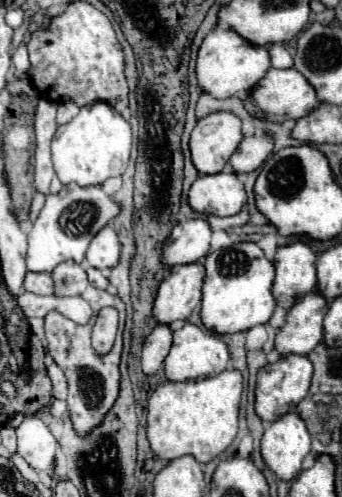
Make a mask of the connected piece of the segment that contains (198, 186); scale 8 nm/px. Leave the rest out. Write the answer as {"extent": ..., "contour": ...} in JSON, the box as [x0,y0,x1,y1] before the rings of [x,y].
{"extent":[187,173,247,217],"contour":[[[215,173],[215,175],[199,175],[191,189],[187,203],[205,215],[229,217],[241,211],[245,205],[247,195],[243,191],[243,183],[237,179],[235,173]]]}

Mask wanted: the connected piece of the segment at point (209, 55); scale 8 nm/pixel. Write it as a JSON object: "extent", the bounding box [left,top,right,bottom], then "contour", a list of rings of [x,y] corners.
{"extent":[195,25,269,99],"contour":[[[217,25],[201,43],[197,53],[197,65],[195,75],[199,81],[199,87],[217,99],[227,99],[235,95],[247,95],[259,79],[265,77],[269,63],[269,51],[259,45],[251,45],[243,37],[239,37],[235,31],[231,31],[225,25]]]}

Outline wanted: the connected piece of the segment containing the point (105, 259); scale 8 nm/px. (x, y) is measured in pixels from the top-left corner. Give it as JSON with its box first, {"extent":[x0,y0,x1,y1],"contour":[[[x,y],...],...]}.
{"extent":[85,225,121,269],"contour":[[[107,225],[89,243],[89,249],[85,253],[85,261],[95,269],[115,267],[119,261],[119,251],[121,251],[121,245],[119,245],[117,233]]]}

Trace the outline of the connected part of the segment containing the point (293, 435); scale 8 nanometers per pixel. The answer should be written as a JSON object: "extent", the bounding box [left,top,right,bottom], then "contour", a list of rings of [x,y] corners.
{"extent":[261,411,311,481],"contour":[[[291,411],[273,421],[261,439],[261,457],[277,479],[293,481],[301,473],[301,463],[311,449],[311,439],[303,419]]]}

